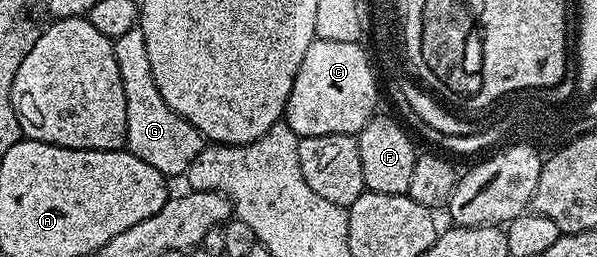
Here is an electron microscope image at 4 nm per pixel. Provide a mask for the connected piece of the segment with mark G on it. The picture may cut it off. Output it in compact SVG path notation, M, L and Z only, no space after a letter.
M138 26L121 34L113 42L115 45L115 57L117 58L117 70L121 70L121 86L125 90L125 118L127 119L127 143L126 151L132 152L141 162L149 162L153 170L157 170L164 178L171 176L182 177L189 170L193 158L201 154L205 147L203 136L181 114L174 112L161 98L161 90L157 90L157 82L153 82L153 70L149 67L149 50L145 50L145 34Z

